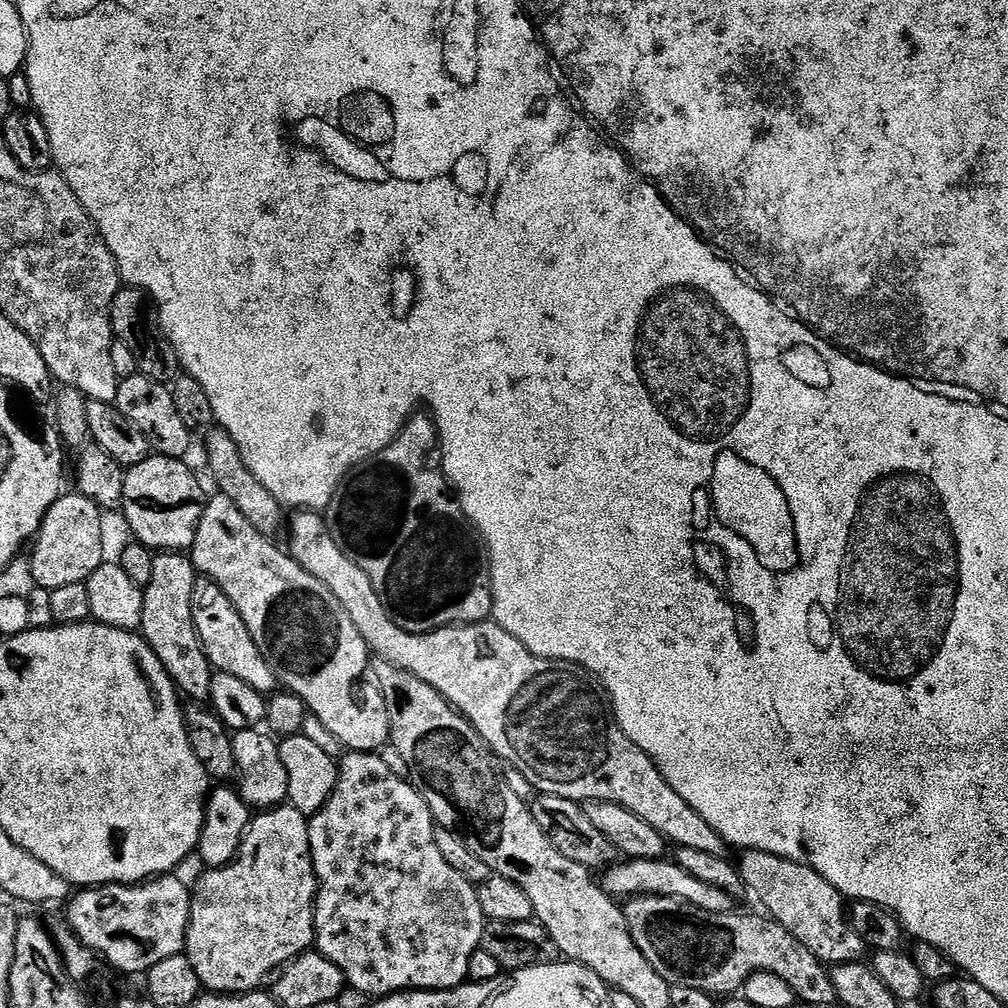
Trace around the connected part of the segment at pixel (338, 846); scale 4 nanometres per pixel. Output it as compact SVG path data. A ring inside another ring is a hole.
M348 752L339 761L332 797L309 819L310 850L316 871L316 943L314 948L330 962L334 962L338 970L342 970L347 987L355 988L357 992L368 998L383 998L398 992L445 992L447 988L459 988L468 980L470 954L478 951L483 942L486 919L482 906L479 905L478 888L442 858L441 851L435 845L435 830L438 825L432 819L430 806L426 806L422 794L418 794L416 787L409 784L399 771L396 773L382 757L383 755L370 752Z

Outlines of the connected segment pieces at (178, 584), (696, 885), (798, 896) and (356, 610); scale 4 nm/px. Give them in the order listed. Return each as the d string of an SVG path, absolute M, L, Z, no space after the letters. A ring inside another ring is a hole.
M157 553L153 577L144 589L141 635L154 650L177 689L191 701L209 699L213 669L205 654L193 622L193 587L198 573L195 564L183 553Z
M668 858L659 860L629 859L627 862L617 862L611 865L603 873L603 876L602 887L613 898L621 898L620 896L624 896L623 898L631 898L633 896L681 897L702 910L710 910L711 913L728 913L733 911L734 908L731 893L718 887L712 887L712 885L690 876Z
M744 850L739 853L738 873L743 887L760 899L760 904L771 919L777 920L810 954L825 966L854 964L865 959L864 939L852 928L852 921L846 911L845 897L840 895L822 874L818 874L806 863L799 864L781 856L758 850Z
M300 510L293 516L296 517L292 520L292 548L290 547L292 559L299 562L307 572L314 574L314 578L318 578L318 582L322 582L326 586L326 590L330 590L330 594L334 594L334 598L338 598L338 602L342 602L342 610L346 610L346 614L350 614L350 618L354 618L354 626L358 626L358 634L362 634L369 653L375 654L379 659L390 662L394 666L398 666L418 678L422 678L422 682L434 686L434 690L441 692L448 700L448 703L451 704L456 711L461 712L461 714L476 727L478 734L488 743L488 747L492 749L493 753L495 753L507 767L516 768L521 771L525 778L533 785L537 793L545 796L557 796L558 798L575 800L577 802L583 802L585 800L614 802L618 806L622 806L626 810L638 814L638 818L642 818L642 822L654 826L654 830L658 830L665 841L672 843L673 840L676 846L705 851L706 854L721 857L725 855L726 845L724 839L714 830L710 830L710 826L706 826L705 820L698 818L698 814L694 814L694 810L690 810L690 806L686 806L686 802L682 802L682 798L678 798L678 794L674 794L674 790L668 785L666 778L662 778L662 774L656 769L652 759L642 750L638 750L638 746L634 746L634 742L630 742L630 738L626 738L626 734L616 722L616 717L612 715L612 706L608 699L608 693L604 691L600 681L587 672L585 668L577 664L571 664L565 660L547 660L541 656L536 656L530 650L526 650L522 646L522 642L518 642L518 638L506 634L506 630L502 630L500 625L495 622L457 624L454 628L439 628L426 634L410 634L406 630L402 630L392 621L390 614L382 606L382 602L378 598L374 586L370 586L370 578L366 578L366 574L362 574L362 570L358 570L356 563L340 549L338 542L334 542L334 538L328 529L327 519L316 510Z

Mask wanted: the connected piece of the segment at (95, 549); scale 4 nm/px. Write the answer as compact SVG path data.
M61 494L52 503L34 537L36 549L32 552L32 580L43 590L58 586L85 583L94 570L104 563L100 517L102 509L90 498L79 494Z

